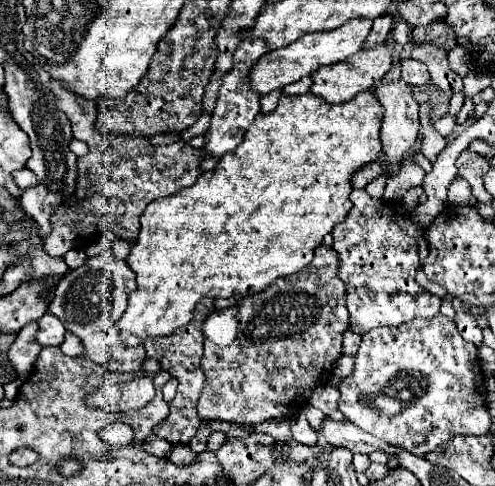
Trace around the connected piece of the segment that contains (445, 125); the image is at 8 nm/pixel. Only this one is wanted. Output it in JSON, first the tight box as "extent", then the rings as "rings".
{"extent":[433,114,456,137],"rings":[[[446,114],[444,117],[439,119],[433,124],[433,127],[439,132],[443,137],[449,136],[456,126],[456,117]]]}

